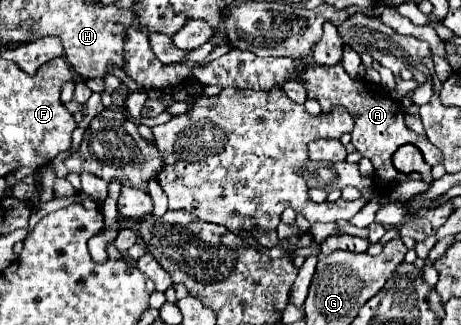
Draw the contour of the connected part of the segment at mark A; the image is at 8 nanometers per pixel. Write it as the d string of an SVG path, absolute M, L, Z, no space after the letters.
M335 64L331 68L323 68L323 66L311 66L307 70L303 70L299 74L299 82L305 84L307 88L307 96L309 98L317 98L321 102L321 111L323 113L330 112L333 106L341 104L349 110L349 114L353 116L355 120L355 128L351 132L351 144L355 146L355 150L369 158L371 164L375 166L375 186L381 190L381 192L387 192L389 190L389 184L391 182L405 182L405 180L411 180L411 178L421 178L421 174L413 172L413 174L403 174L399 172L393 162L391 162L391 156L395 154L395 150L403 144L415 144L421 152L423 152L423 158L429 166L435 166L439 162L443 162L443 156L439 160L439 148L435 148L427 136L421 136L413 130L409 130L403 122L403 110L399 106L397 100L393 100L389 96L387 90L383 90L381 86L373 84L373 82L367 82L367 80L353 80L349 78L349 74L343 70L341 64Z

